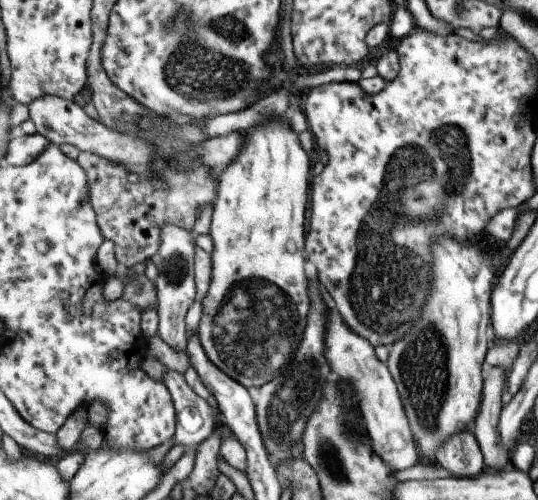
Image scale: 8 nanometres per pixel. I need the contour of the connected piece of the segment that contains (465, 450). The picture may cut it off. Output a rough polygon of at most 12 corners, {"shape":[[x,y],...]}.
{"shape":[[471,430],[446,439],[438,466],[473,478],[484,468]]}

